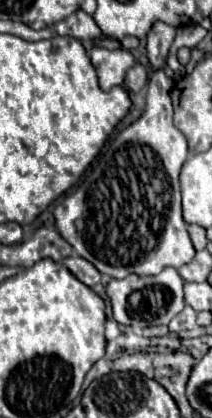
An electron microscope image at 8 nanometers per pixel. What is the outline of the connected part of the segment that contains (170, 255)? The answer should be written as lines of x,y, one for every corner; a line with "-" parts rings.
155,22
155,26
151,28
151,32
149,32
149,36
147,36
147,56
149,56
149,60
151,60
151,64
153,64
153,68
155,68
157,72
151,74
149,84
147,84
147,86
149,86
149,88
147,88
147,108
145,108
143,116
141,116
137,122
129,124
125,130
121,130
121,132
101,150
101,154
95,158
95,162
93,162
93,164
89,166
89,170
83,174
83,178
81,178
77,190
73,190
73,192
69,192
65,198
61,198
59,204
55,206
55,212
53,212
61,236
75,248
75,252
77,252
81,258
87,258
101,274
107,274
107,276
111,276
111,278
125,278
127,274
133,274
133,272
135,272
135,274
159,274
165,266
179,268
179,266
191,262
193,256
195,256
195,248
193,248
191,238
189,238
189,234
187,234
187,222
185,222
183,216
181,216
181,194
179,194
179,172
181,172
183,162
185,162
187,156
189,156
189,150
187,150
187,140
185,140
183,134
173,126
173,106
171,106
171,98
169,98
171,88
173,88
173,80
169,80
169,78
159,70
161,64
165,62
167,54
169,54
169,48
171,48
171,44
173,44
173,38
175,38
175,28
173,28
173,26
167,26
167,24
163,24
163,22

